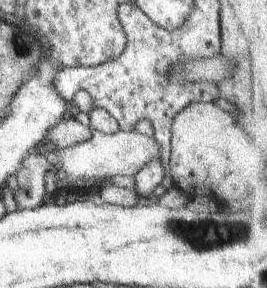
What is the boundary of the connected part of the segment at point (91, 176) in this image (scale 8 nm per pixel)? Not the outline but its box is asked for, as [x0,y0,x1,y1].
[54,130,160,185]

